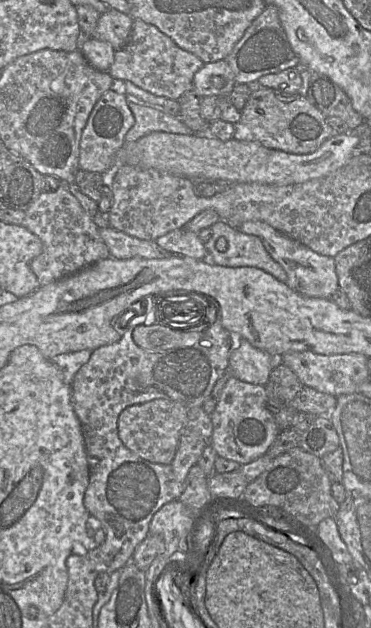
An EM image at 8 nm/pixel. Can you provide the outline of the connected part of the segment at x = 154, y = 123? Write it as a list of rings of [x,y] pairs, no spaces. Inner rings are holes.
[[[128,101],[128,107],[135,122],[125,135],[125,143],[135,142],[151,132],[194,134],[178,116],[168,115],[161,108],[135,101]]]

